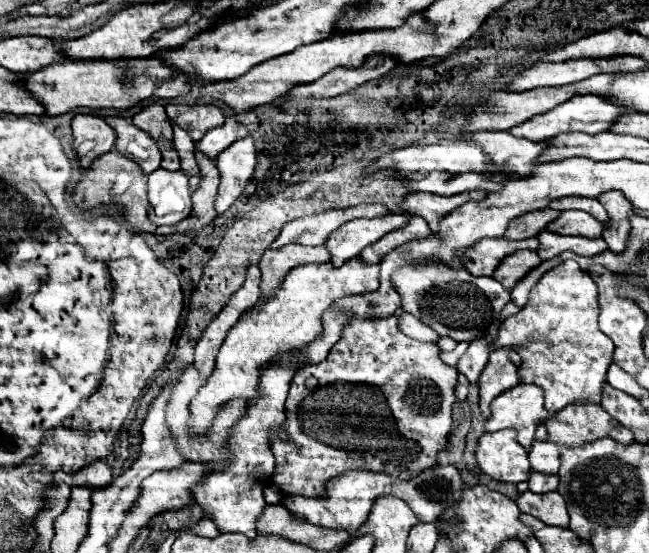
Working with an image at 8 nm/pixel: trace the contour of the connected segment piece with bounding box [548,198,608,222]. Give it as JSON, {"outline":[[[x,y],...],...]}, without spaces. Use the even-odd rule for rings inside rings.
{"outline":[[[562,198],[562,200],[552,200],[548,204],[548,208],[560,210],[560,212],[562,210],[584,210],[584,212],[592,214],[600,222],[608,220],[604,206],[598,200],[594,200],[594,198]]]}

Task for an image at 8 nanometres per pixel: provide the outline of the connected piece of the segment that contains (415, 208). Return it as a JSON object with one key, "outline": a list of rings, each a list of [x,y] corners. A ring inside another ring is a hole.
{"outline":[[[474,190],[474,192],[462,192],[454,196],[430,196],[422,192],[412,192],[402,200],[402,212],[408,216],[422,216],[430,230],[436,234],[438,224],[444,216],[448,216],[452,210],[458,206],[466,204],[468,200],[482,200],[486,196],[484,190]]]}

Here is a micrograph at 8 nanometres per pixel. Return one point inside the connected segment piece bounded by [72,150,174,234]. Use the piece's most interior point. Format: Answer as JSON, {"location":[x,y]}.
{"location":[113,179]}

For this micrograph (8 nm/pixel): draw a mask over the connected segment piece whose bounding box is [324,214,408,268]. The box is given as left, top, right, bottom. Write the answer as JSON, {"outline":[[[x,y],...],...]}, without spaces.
{"outline":[[[390,214],[380,218],[358,218],[342,224],[338,230],[330,234],[326,240],[326,250],[330,252],[330,262],[334,266],[342,266],[346,260],[358,256],[366,246],[380,240],[384,234],[402,228],[408,222],[404,214]]]}

